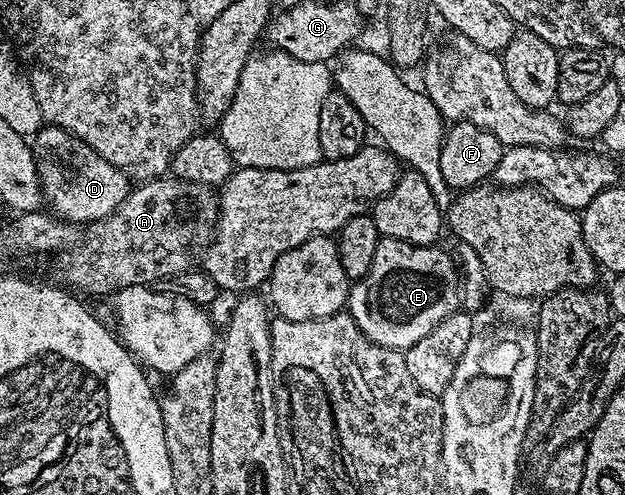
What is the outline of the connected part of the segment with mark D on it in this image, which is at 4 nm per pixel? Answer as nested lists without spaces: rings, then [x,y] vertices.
[[[44,125],[33,136],[33,150],[39,183],[43,187],[43,198],[46,206],[58,218],[65,219],[68,223],[90,225],[112,215],[127,200],[127,172],[109,165],[105,157],[89,149],[89,145],[85,145],[85,141],[81,141],[73,133],[60,127]]]

